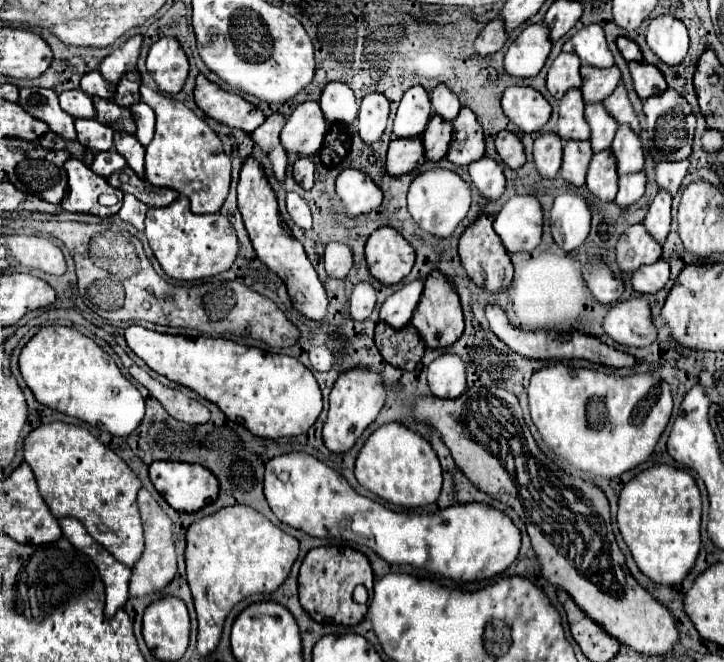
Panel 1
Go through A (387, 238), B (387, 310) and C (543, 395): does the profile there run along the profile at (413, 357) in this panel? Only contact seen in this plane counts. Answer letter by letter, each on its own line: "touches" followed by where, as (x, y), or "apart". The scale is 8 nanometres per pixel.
A: apart
B: touches (393, 326)
C: apart

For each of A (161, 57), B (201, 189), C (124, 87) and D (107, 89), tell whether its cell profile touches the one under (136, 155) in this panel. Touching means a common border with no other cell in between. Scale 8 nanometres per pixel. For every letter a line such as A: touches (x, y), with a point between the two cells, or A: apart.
A: apart
B: touches (143, 163)
C: apart
D: apart

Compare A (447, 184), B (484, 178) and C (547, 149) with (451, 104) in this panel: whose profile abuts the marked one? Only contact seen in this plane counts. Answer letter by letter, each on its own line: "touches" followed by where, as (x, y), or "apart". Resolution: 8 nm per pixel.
A: apart
B: apart
C: apart

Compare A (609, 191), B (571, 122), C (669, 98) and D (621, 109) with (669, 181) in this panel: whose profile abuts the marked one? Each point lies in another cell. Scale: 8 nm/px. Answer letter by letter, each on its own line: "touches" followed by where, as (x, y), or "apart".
A: apart
B: apart
C: touches (671, 160)
D: apart

